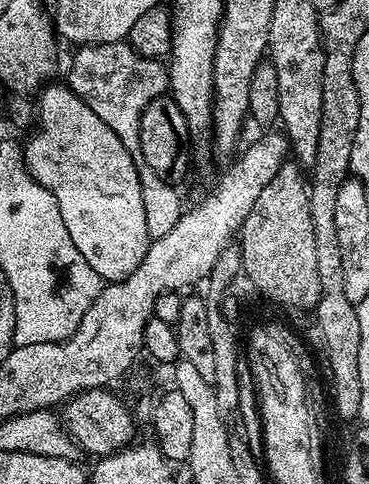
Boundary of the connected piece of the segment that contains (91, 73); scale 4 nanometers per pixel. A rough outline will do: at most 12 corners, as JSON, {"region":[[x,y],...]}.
{"region":[[84,44],[66,84],[143,163],[140,125],[168,66]]}

